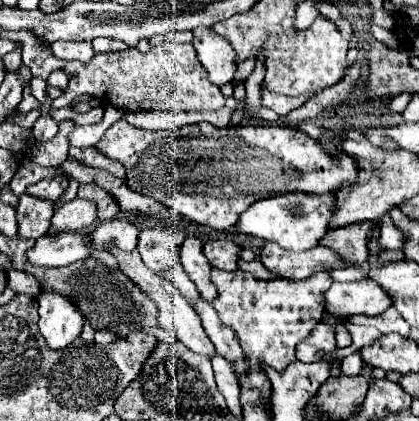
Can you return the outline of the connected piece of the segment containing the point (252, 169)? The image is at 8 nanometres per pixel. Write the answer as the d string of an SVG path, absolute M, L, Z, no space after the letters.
M120 119L106 129L96 147L126 167L126 183L132 191L154 197L214 231L234 229L238 213L244 213L254 201L286 191L334 195L342 183L358 175L358 161L352 155L330 153L318 139L290 127L228 125L220 129L210 123L194 123L178 131L148 131Z

